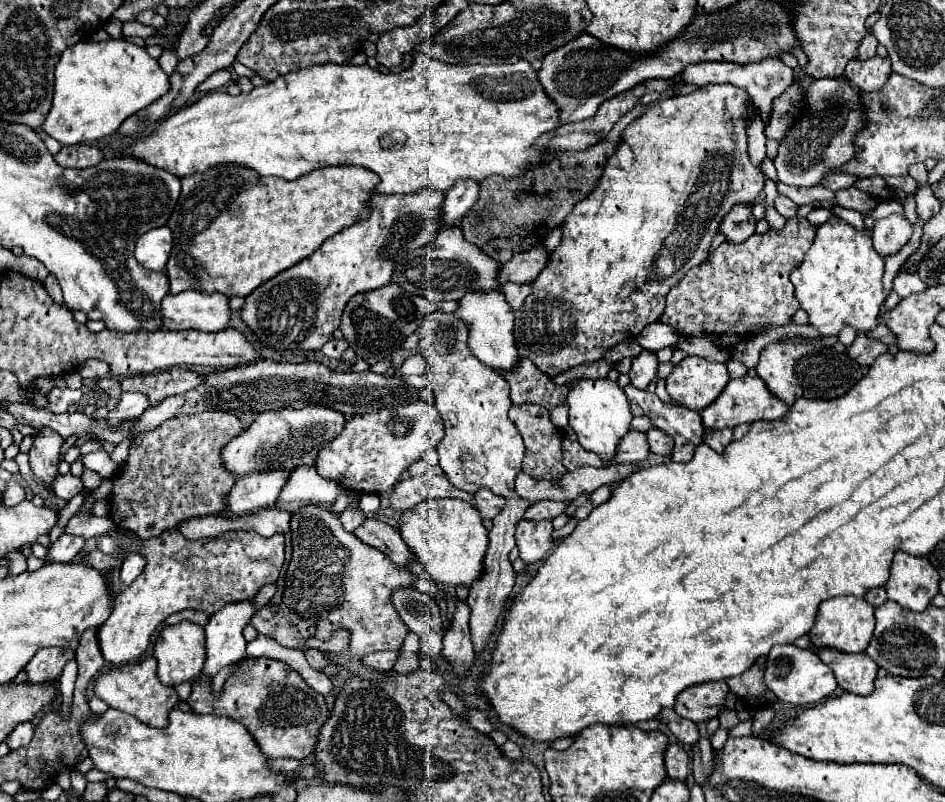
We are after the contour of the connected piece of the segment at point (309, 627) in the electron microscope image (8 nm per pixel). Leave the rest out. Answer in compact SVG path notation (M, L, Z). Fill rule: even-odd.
M314 504L300 506L292 514L292 548L294 554L286 572L282 602L256 610L250 620L252 626L278 644L296 650L308 650L308 638L326 642L334 632L348 630L348 652L326 652L328 658L358 678L376 684L384 682L386 672L366 666L362 658L380 650L402 648L408 628L400 622L396 606L392 606L392 590L414 586L418 576L408 568L398 568L382 550L360 542L340 526L336 514Z

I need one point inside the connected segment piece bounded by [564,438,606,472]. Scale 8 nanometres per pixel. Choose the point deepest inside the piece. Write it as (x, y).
(575, 456)

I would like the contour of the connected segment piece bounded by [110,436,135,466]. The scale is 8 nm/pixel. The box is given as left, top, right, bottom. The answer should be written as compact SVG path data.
M130 436L130 438L127 438L124 440L124 442L121 442L118 446L115 447L114 451L110 455L112 461L118 466L126 461L129 453L129 447L132 444L134 438L134 436Z

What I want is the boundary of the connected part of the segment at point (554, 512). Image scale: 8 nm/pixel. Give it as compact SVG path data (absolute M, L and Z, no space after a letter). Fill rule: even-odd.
M536 502L528 508L528 512L524 514L526 520L534 520L534 522L540 522L540 520L554 520L556 516L562 516L566 514L566 508L568 508L570 502Z

